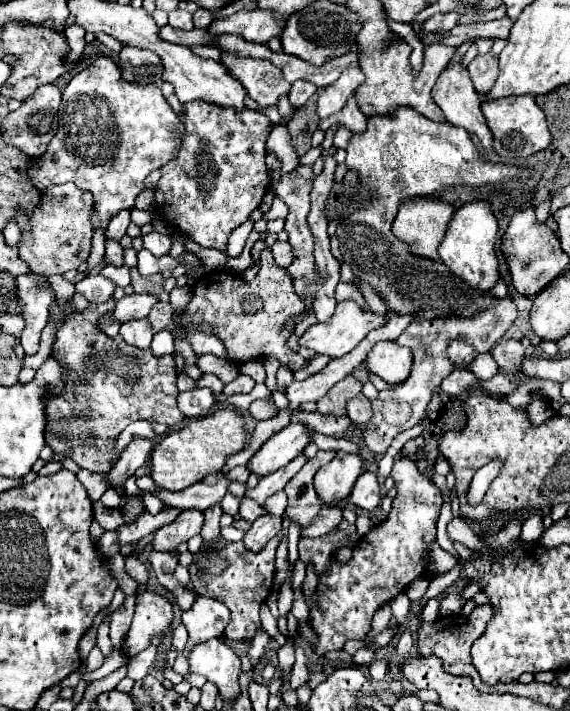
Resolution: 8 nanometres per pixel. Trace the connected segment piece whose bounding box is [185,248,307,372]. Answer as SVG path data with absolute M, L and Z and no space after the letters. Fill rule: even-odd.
M269 248L261 252L259 260L259 272L251 282L245 282L227 268L207 272L203 278L199 278L193 298L185 310L187 318L193 324L209 322L235 362L251 362L259 356L265 356L277 358L285 368L297 372L299 368L307 366L307 360L289 348L287 340L295 330L293 320L305 312L305 304L295 294L291 276L285 268L277 266Z

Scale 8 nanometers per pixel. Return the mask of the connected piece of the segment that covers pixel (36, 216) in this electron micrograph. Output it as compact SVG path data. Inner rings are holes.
M53 184L41 192L41 204L29 216L29 232L21 232L19 254L37 274L53 276L77 270L91 252L93 198L75 184Z

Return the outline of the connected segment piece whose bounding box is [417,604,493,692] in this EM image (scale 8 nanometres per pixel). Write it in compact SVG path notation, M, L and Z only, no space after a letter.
M483 604L483 606L477 606L475 608L475 630L469 628L471 620L469 618L463 618L463 616L443 618L443 620L439 620L435 624L423 624L421 630L417 632L417 648L419 648L419 654L421 656L439 656L443 660L445 672L455 674L455 676L471 676L473 678L473 684L475 684L475 688L479 692L491 692L491 690L487 690L487 684L481 682L479 672L471 664L471 654L469 654L473 642L485 632L485 626L487 626L487 622L489 622L491 616L493 616L493 608L489 604Z

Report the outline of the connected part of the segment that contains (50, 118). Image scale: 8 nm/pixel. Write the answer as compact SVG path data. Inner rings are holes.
M45 84L39 86L23 104L19 110L9 112L3 120L1 120L1 134L5 138L5 142L9 142L9 146L19 148L21 152L29 154L31 158L39 158L43 156L43 152L47 150L47 144L51 142L51 138L57 132L57 108L61 104L61 90L55 84Z

